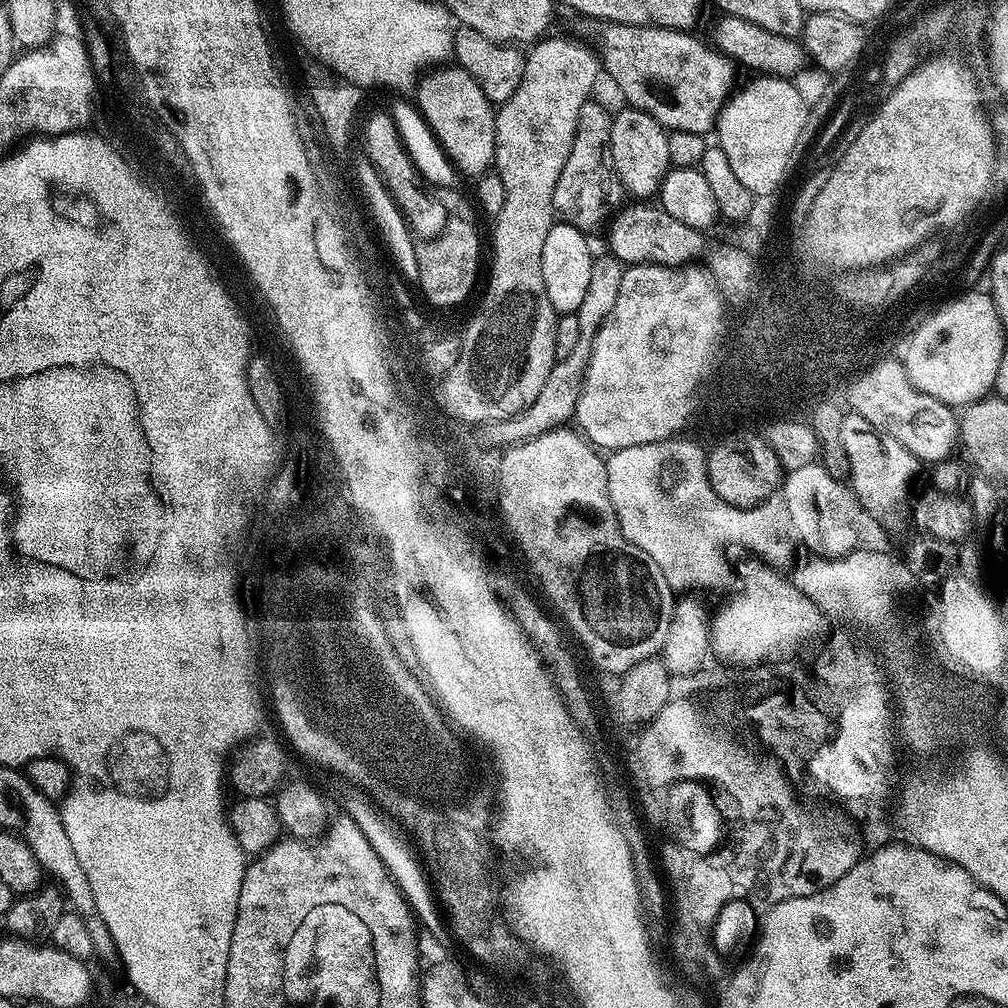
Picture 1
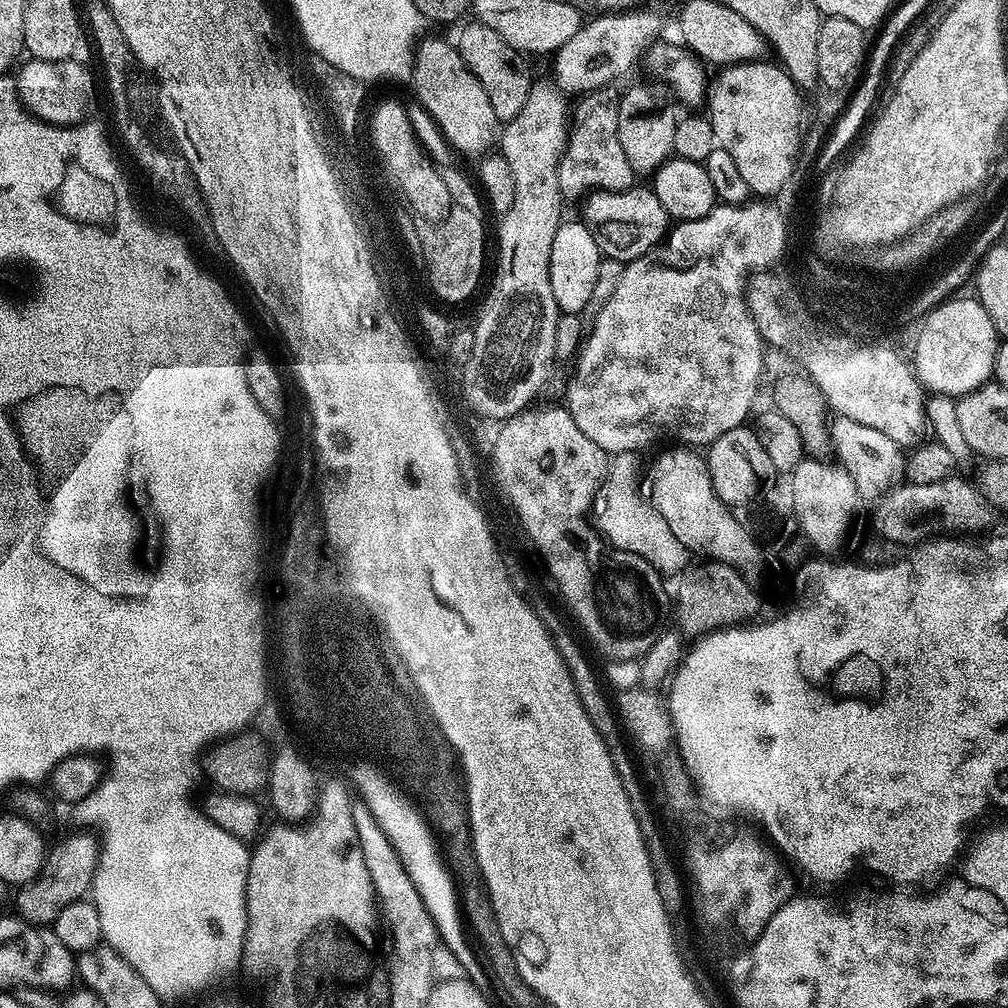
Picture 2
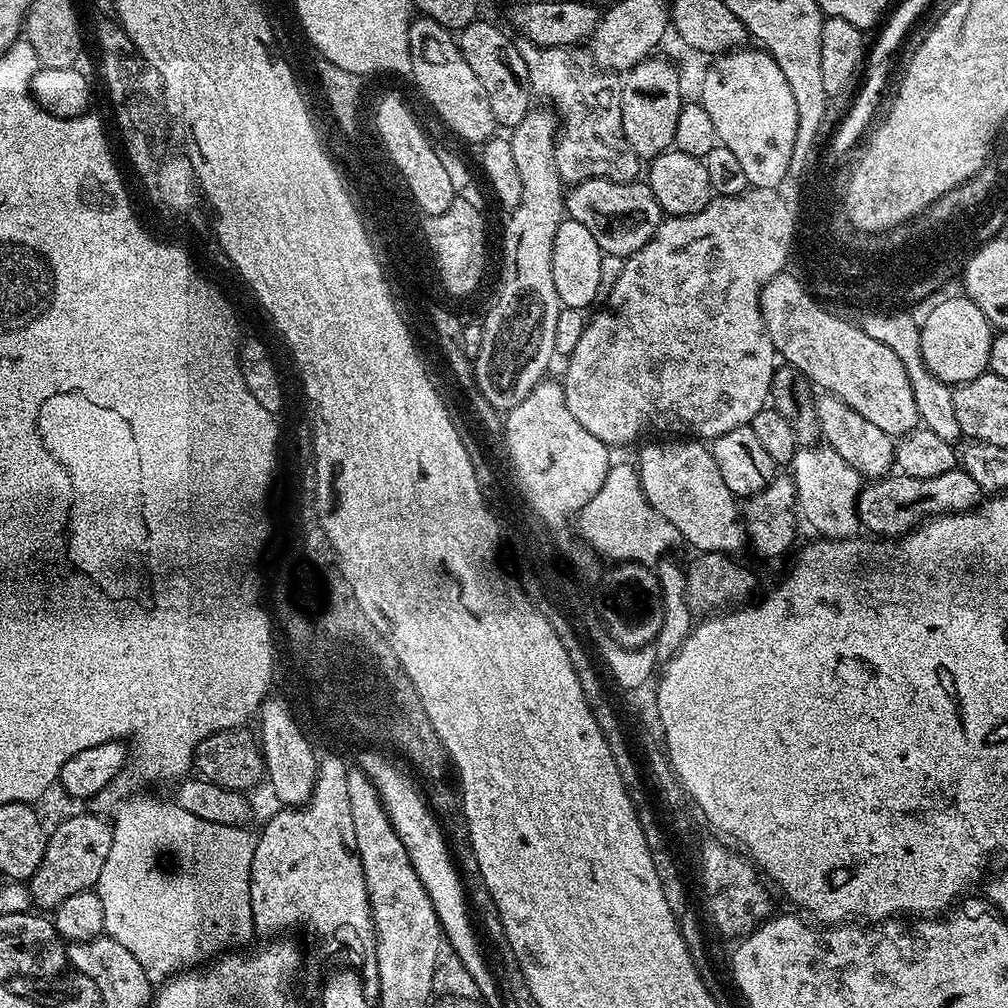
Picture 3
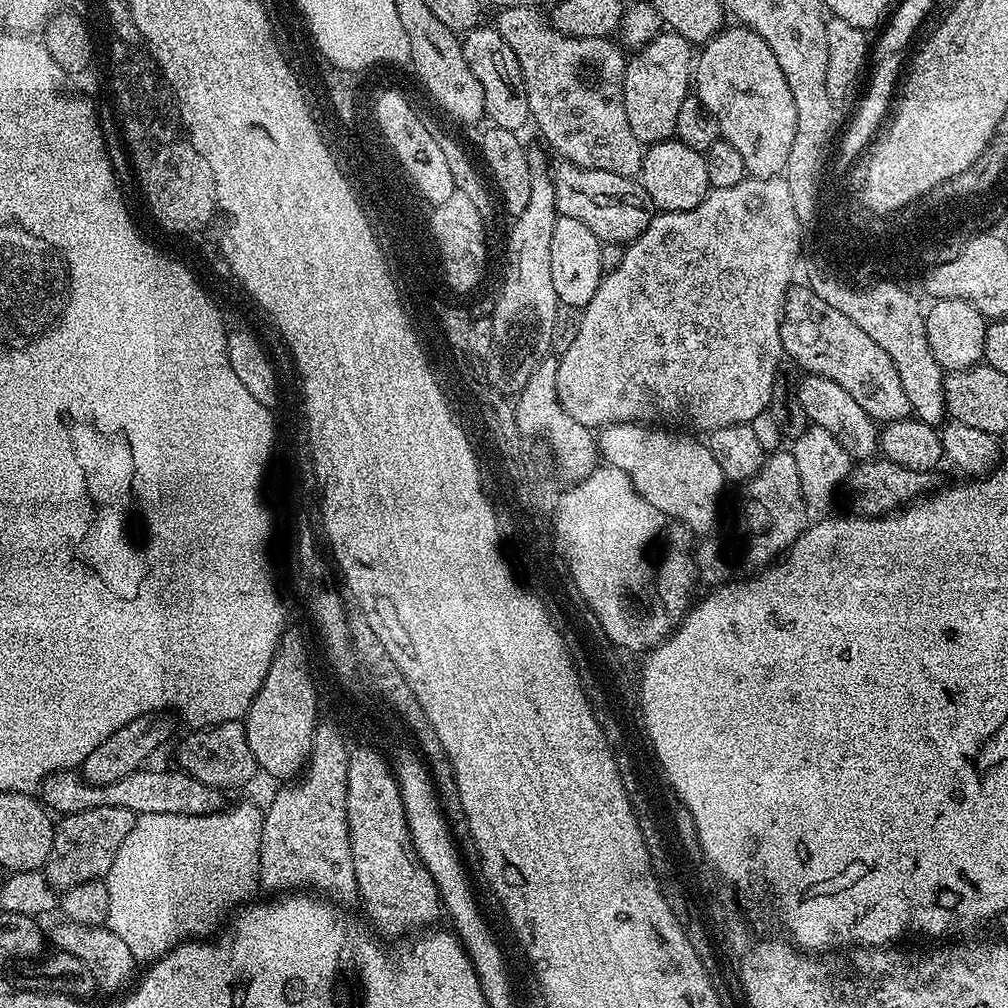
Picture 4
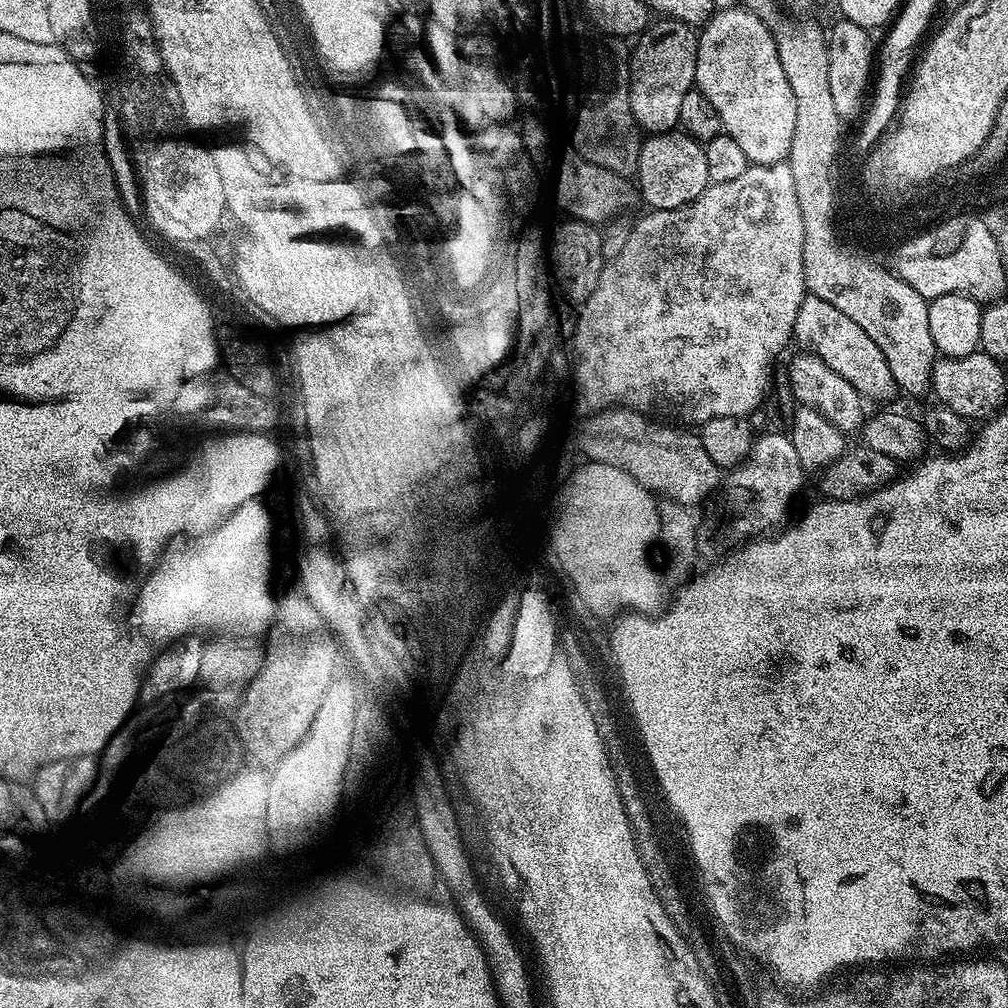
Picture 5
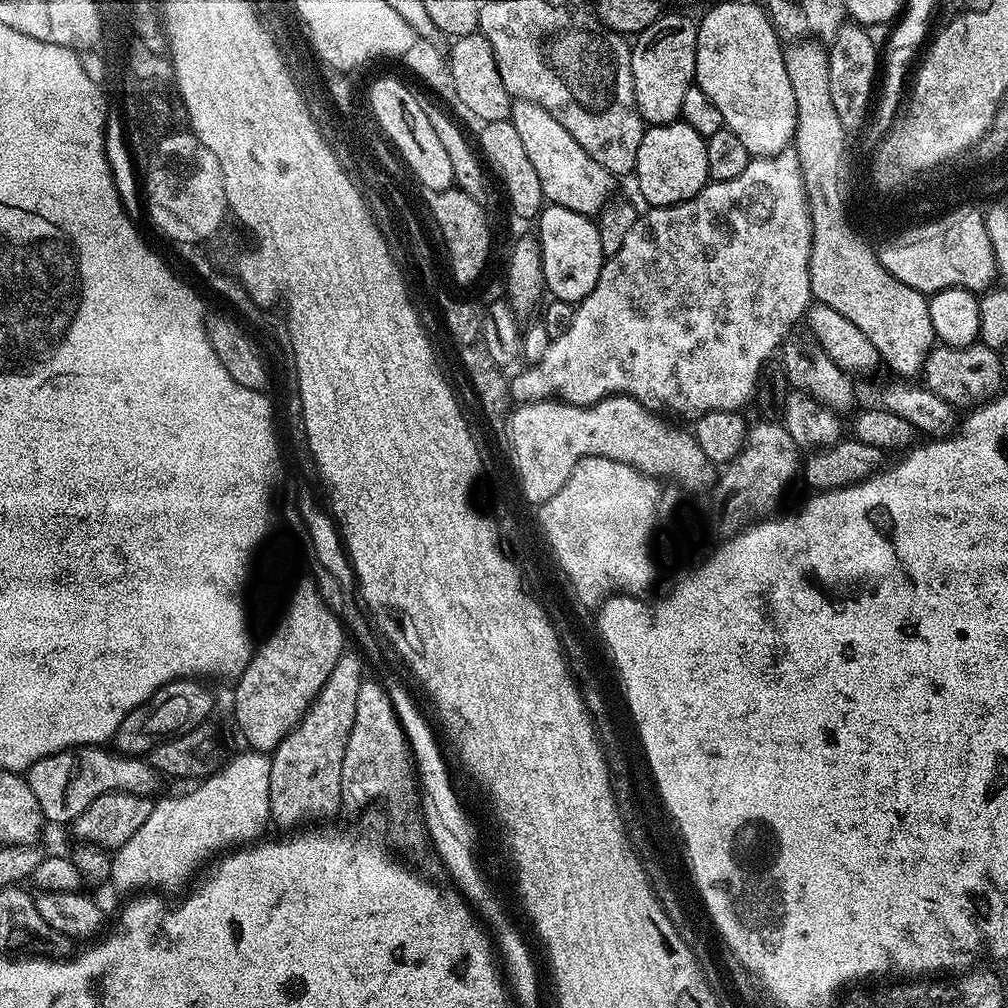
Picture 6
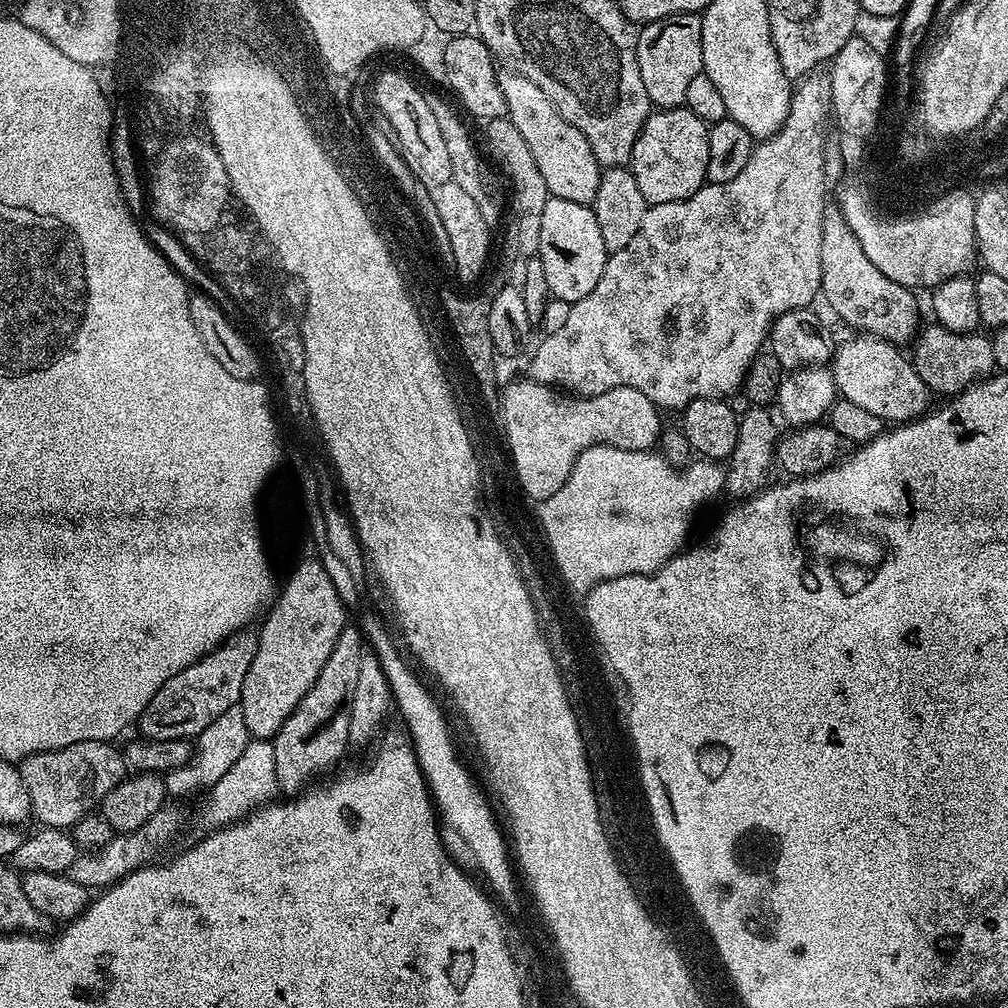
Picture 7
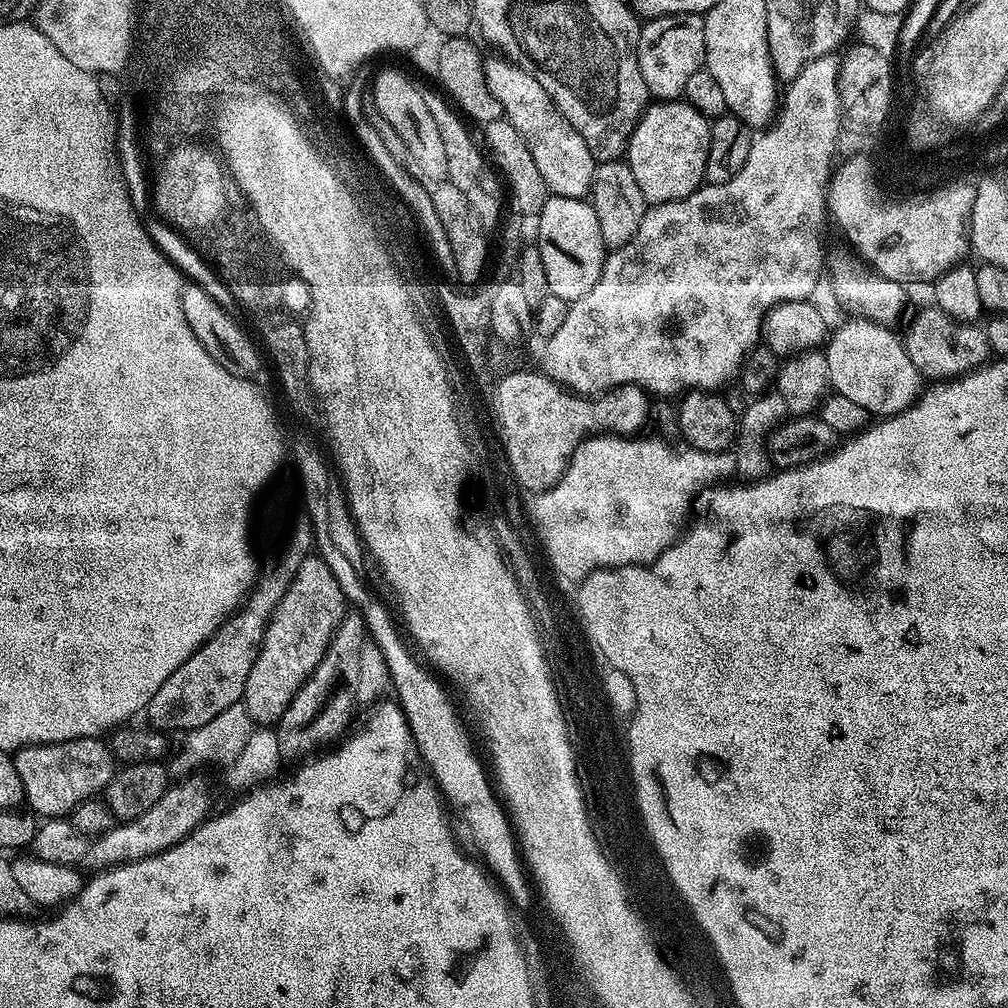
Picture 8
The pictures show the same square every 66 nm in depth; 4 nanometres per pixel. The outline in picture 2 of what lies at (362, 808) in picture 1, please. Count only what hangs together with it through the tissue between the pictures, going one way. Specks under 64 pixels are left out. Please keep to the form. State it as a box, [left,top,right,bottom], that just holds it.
[351,768,488,986]

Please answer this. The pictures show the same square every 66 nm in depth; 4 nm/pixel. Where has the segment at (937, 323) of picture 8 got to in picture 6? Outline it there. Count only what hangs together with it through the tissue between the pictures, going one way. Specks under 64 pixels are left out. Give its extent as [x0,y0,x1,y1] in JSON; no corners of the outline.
[922,342,1002,410]

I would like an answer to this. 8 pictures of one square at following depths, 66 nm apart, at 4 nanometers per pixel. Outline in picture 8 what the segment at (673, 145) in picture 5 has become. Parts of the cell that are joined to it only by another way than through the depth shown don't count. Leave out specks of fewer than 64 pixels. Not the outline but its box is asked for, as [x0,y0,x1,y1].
[626,99,710,205]

